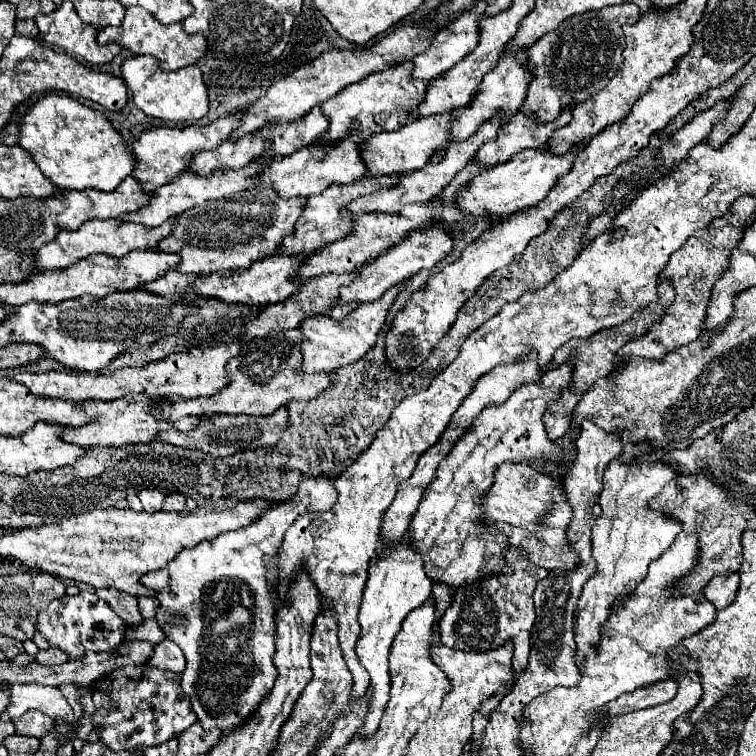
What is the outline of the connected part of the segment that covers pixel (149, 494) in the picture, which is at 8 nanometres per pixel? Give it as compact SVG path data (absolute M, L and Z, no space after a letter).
M148 488L148 490L142 490L138 496L140 496L140 500L142 500L144 512L154 514L154 512L160 512L160 510L162 510L162 502L164 502L164 494L162 494L162 492Z

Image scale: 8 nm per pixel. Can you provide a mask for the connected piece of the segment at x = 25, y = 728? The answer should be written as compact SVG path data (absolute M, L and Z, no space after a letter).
M26 712L22 714L20 720L16 720L14 724L16 734L22 736L32 736L32 738L42 738L46 734L54 734L56 736L56 728L54 728L54 720L40 714L40 712Z

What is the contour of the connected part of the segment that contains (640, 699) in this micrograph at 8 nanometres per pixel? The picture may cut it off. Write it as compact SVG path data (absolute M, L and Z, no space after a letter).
M670 678L660 680L652 686L644 686L644 688L630 692L630 694L622 694L614 702L614 714L624 714L624 712L632 712L632 710L658 706L658 704L672 700L674 694L676 694L676 682L670 680Z

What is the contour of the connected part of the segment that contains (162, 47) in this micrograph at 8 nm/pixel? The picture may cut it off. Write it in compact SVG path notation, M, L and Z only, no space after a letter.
M130 6L126 10L126 16L122 20L120 26L106 26L98 30L98 42L100 44L108 44L108 42L118 42L122 48L130 50L132 54L148 54L158 58L160 68L166 70L176 70L182 66L190 66L196 64L204 54L206 54L206 38L204 34L186 34L182 24L160 24L156 22L156 18L152 18L152 14L148 14L148 10L138 8L138 6Z

